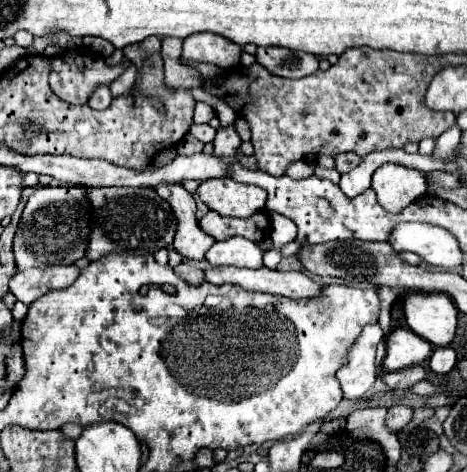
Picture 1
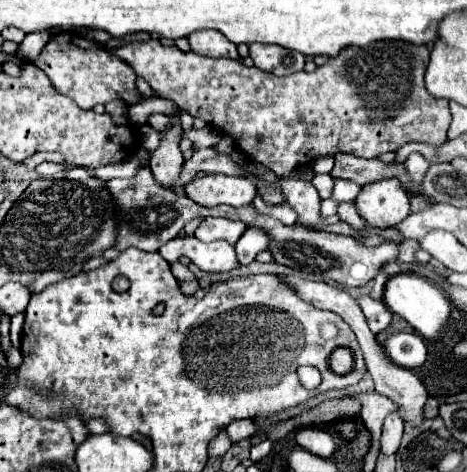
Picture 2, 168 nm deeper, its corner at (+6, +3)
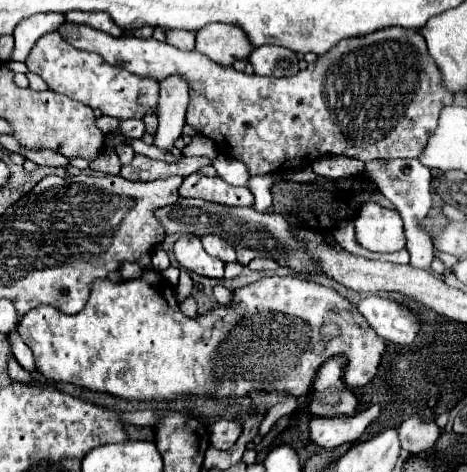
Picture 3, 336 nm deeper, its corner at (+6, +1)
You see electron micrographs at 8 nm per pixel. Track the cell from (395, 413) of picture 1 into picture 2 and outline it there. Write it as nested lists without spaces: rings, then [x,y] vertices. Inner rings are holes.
[[[391,413],[383,423],[381,453],[395,455],[399,449],[399,443],[401,443],[401,435],[403,435],[403,419],[397,413]]]

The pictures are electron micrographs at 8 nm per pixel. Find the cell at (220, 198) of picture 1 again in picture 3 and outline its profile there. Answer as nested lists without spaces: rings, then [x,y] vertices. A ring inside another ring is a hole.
[[[191,173],[179,187],[181,197],[197,197],[211,203],[253,207],[253,193],[247,187],[233,187],[221,177],[205,177],[201,173]]]

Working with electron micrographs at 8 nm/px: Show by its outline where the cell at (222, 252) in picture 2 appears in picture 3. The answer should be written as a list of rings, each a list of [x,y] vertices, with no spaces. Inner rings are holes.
[[[179,237],[173,247],[173,255],[181,267],[195,271],[203,277],[223,277],[225,263],[213,255],[207,255],[197,237]]]

